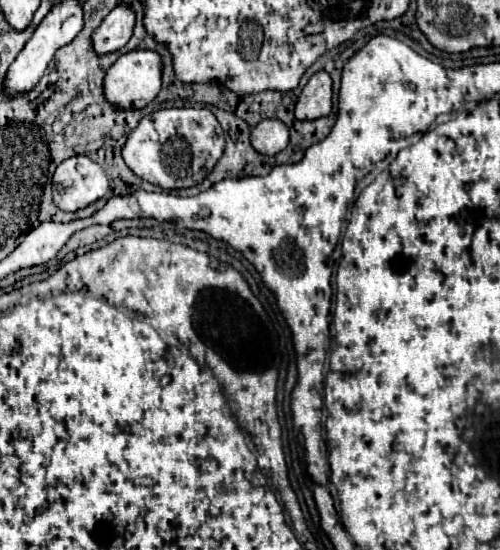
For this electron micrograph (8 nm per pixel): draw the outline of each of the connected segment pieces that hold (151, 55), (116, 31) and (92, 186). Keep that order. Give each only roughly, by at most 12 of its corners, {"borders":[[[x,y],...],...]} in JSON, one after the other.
{"borders":[[[137,49],[105,75],[117,107],[145,107],[161,91],[163,57]],[[117,5],[93,33],[99,55],[121,49],[135,13]],[[87,155],[53,173],[53,201],[79,211],[105,197],[109,181]]]}

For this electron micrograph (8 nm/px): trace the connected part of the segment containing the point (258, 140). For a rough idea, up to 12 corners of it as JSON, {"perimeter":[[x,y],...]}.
{"perimeter":[[263,119],[251,129],[261,155],[277,155],[289,143],[287,127]]}

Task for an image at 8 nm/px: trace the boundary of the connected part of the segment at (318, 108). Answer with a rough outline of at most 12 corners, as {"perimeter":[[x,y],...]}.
{"perimeter":[[319,71],[295,105],[299,121],[331,113],[331,77]]}

